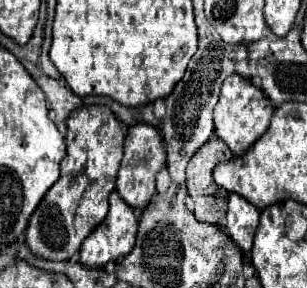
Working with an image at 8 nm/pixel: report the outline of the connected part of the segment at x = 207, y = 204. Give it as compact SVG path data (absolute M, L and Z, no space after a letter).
M213 136L205 142L187 164L187 188L195 204L195 218L209 224L221 224L227 212L229 192L217 188L213 182L213 168L219 162L229 162L233 158L231 150Z

